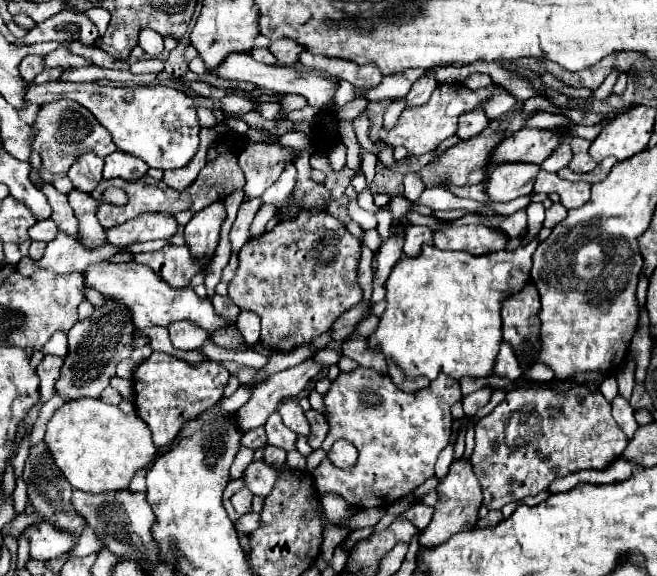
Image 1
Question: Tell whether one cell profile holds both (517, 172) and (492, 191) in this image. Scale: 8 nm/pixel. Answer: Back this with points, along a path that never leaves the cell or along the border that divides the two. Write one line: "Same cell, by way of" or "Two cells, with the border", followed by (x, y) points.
Same cell, by way of (511, 183)

